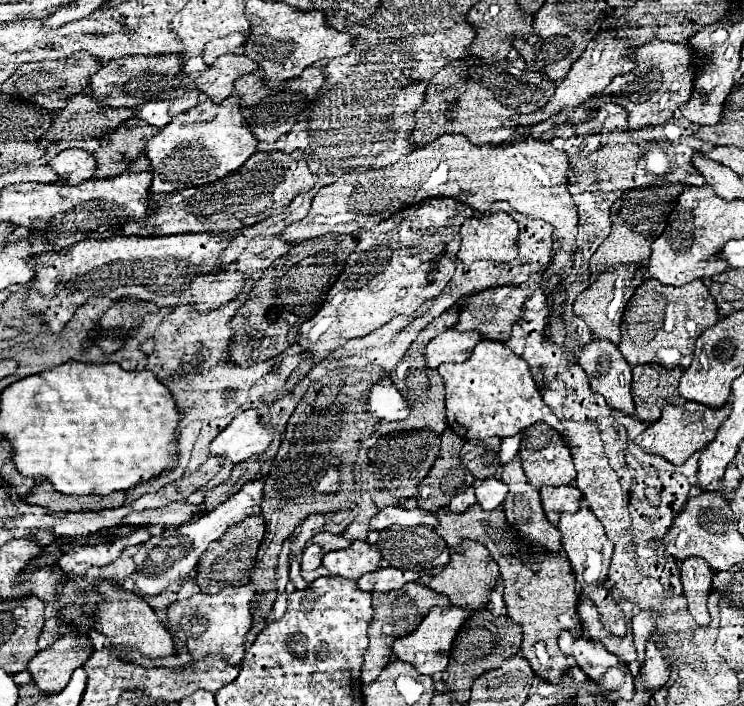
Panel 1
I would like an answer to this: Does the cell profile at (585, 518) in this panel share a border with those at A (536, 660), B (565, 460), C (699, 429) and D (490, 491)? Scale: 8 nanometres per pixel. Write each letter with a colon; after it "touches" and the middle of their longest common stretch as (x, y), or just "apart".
A: touches (572, 573)
B: apart
C: apart
D: apart

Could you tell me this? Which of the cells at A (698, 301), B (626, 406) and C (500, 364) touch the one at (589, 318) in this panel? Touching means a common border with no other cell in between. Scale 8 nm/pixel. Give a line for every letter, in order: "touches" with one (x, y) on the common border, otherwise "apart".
A: touches (624, 309)
B: touches (606, 339)
C: apart

